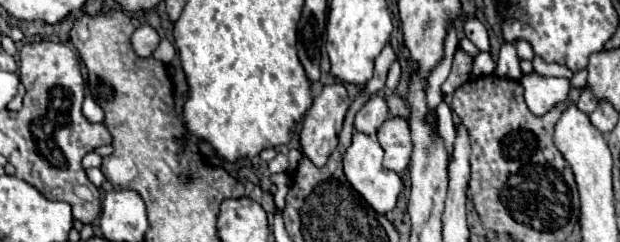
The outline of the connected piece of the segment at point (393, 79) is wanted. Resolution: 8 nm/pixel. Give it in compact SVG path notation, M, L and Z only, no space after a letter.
M394 61L394 63L392 63L392 67L390 67L390 71L388 71L386 87L394 91L394 89L398 87L398 83L400 83L400 75L402 75L402 67L400 67L400 63L398 63L398 61Z

